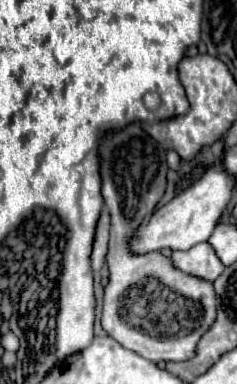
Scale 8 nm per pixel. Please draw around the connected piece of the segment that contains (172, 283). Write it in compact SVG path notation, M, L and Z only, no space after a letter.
M136 123L128 125L126 129L106 135L100 147L102 159L102 195L106 207L112 215L112 229L110 229L110 251L106 263L110 267L110 283L106 285L104 293L104 311L102 311L102 327L104 331L116 339L122 347L142 355L148 361L188 361L196 355L196 345L200 337L212 327L216 321L217 299L214 285L206 279L188 275L174 267L170 257L164 257L160 251L150 253L132 253L130 241L136 237L138 227L156 209L158 201L164 197L168 181L168 165L166 165L166 151Z

